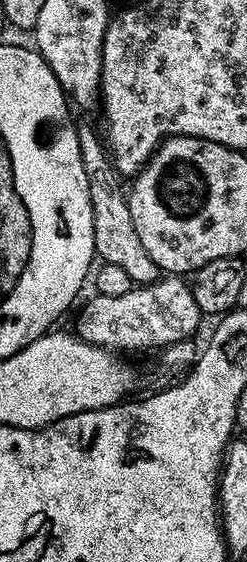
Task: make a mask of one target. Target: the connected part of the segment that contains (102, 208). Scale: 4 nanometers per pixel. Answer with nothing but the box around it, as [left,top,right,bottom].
[77,122,160,286]

